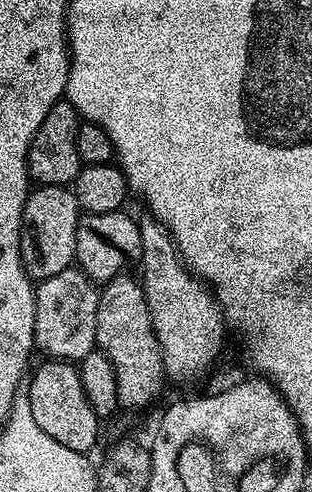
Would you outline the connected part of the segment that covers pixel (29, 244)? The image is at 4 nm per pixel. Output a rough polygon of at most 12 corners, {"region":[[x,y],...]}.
{"region":[[36,186],[20,225],[29,278],[73,265],[81,213],[68,186]]}

